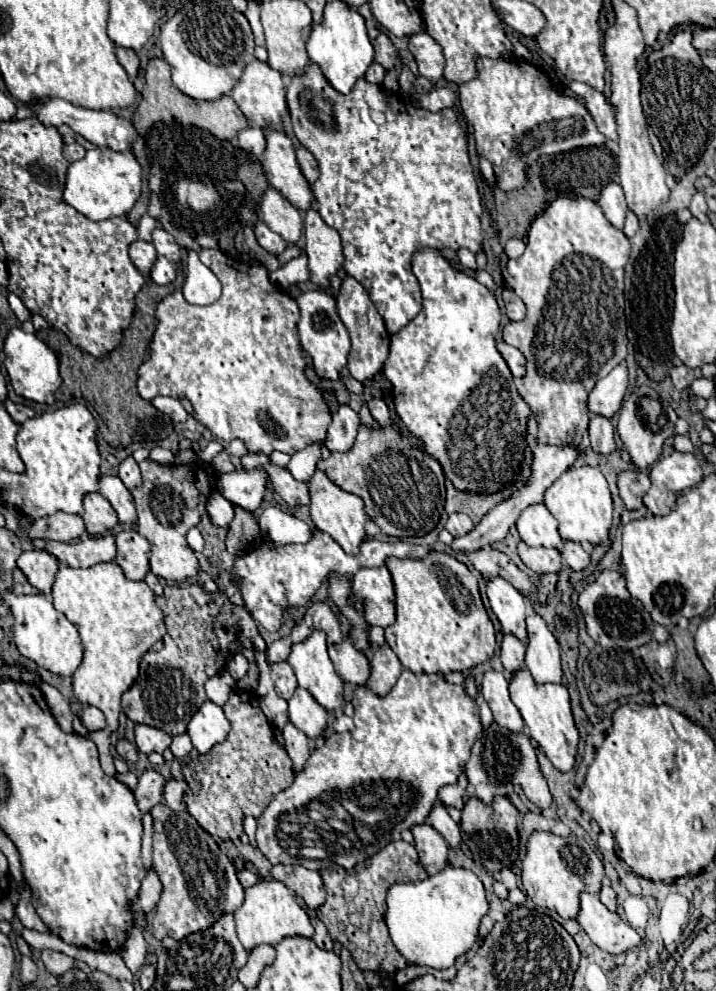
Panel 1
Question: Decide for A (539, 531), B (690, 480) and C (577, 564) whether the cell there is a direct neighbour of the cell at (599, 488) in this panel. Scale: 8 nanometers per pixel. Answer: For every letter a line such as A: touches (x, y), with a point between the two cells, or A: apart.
A: touches (554, 518)
B: apart
C: touches (574, 540)

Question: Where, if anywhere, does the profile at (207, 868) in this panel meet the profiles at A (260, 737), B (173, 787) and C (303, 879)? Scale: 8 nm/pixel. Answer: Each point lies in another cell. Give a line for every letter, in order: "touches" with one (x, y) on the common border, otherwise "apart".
A: touches (201, 826)
B: touches (172, 808)
C: apart

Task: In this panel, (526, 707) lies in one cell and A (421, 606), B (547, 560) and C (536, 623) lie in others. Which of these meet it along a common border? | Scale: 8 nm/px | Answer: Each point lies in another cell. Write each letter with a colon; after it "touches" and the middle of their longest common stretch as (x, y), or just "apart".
A: apart
B: apart
C: touches (537, 682)

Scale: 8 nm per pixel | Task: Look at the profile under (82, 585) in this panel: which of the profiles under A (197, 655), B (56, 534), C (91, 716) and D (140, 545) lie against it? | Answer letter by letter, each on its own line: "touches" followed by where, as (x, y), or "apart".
A: touches (134, 681)
B: apart
C: touches (100, 710)
D: touches (124, 573)

